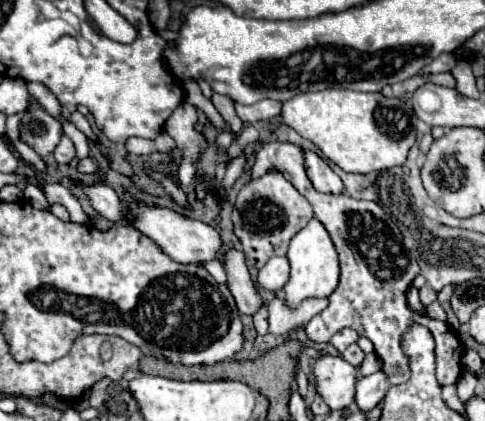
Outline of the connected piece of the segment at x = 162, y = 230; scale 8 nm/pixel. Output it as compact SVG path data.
M131 197L123 199L125 205L129 207L129 211L135 215L135 221L131 223L135 229L139 229L141 233L145 233L149 239L153 239L171 259L175 259L177 263L207 263L207 261L215 261L219 259L221 251L223 251L223 241L217 229L213 229L207 223L183 217L171 209L163 209L163 207L145 207L137 201L133 201Z

